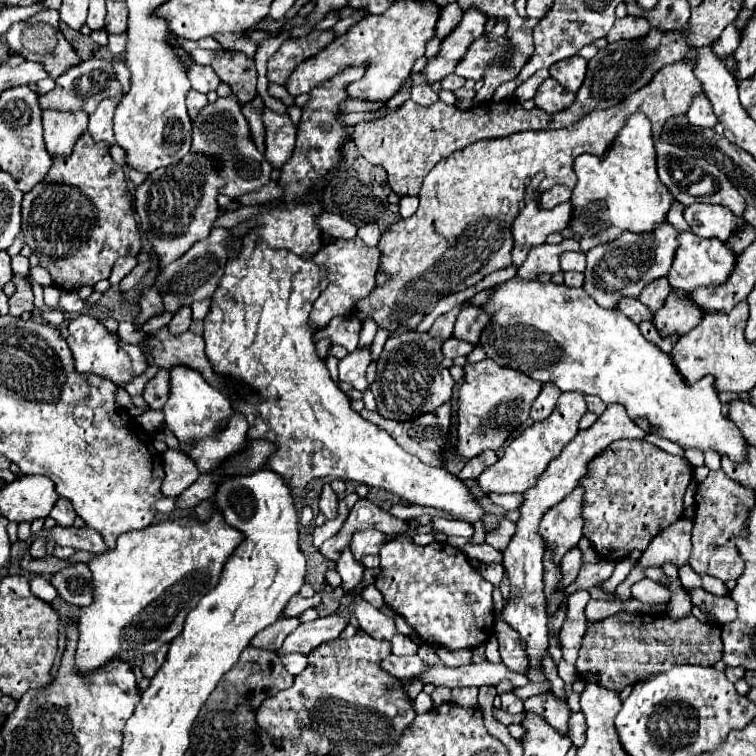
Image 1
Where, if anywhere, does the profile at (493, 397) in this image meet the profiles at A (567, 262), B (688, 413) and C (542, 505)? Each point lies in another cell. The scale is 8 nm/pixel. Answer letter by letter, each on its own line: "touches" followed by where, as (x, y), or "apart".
A: apart
B: touches (515, 370)
C: apart

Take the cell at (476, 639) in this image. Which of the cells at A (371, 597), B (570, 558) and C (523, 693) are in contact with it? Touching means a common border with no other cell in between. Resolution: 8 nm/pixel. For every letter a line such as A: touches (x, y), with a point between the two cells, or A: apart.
A: touches (380, 592)
B: apart
C: apart

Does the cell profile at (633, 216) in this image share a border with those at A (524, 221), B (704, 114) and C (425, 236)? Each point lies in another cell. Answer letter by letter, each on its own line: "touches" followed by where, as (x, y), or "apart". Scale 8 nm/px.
A: touches (571, 214)
B: apart
C: touches (611, 143)

